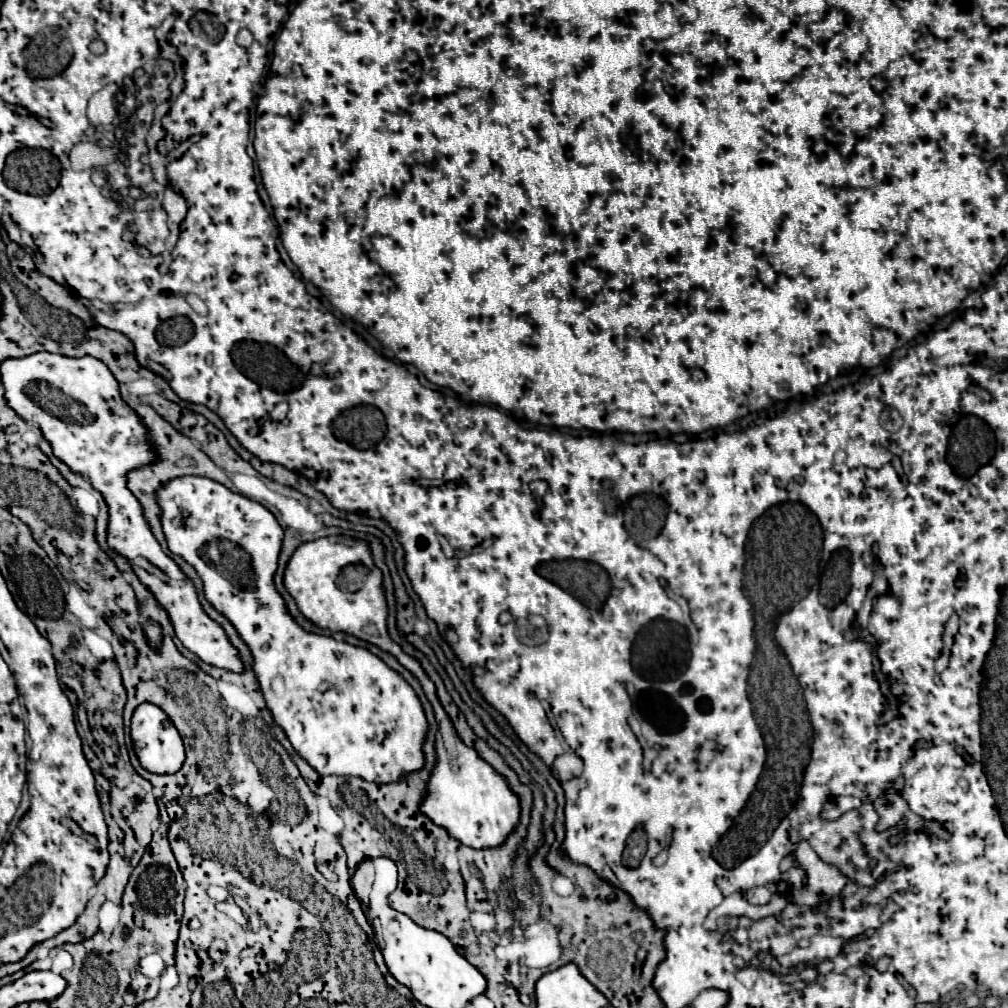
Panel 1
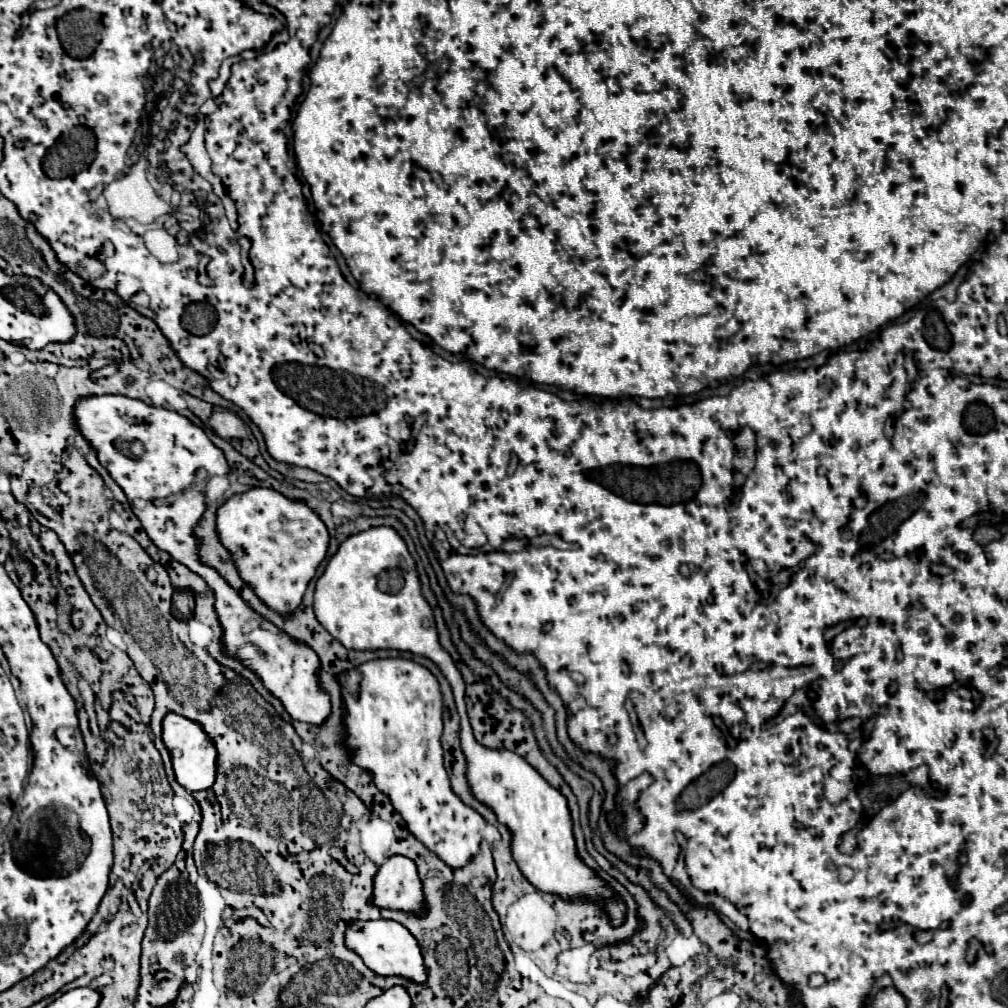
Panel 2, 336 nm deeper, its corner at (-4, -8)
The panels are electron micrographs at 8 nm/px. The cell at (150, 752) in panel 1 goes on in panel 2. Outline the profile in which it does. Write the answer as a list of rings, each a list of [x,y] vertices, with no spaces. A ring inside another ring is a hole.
[[[167,714],[163,718],[163,742],[171,754],[175,778],[185,790],[207,790],[215,782],[215,746],[207,740],[207,734],[199,728],[199,724],[179,714]]]

